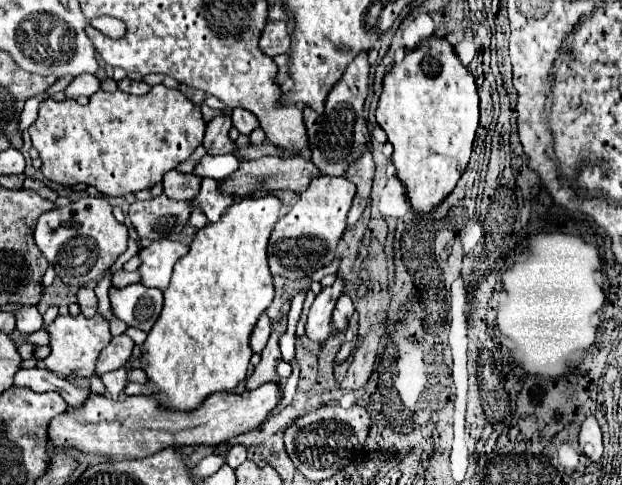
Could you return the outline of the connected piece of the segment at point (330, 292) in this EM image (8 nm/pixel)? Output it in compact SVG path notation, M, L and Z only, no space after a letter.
M337 277L335 283L331 287L325 287L319 297L315 299L315 303L311 305L311 311L309 311L309 321L307 321L307 327L305 327L305 335L323 345L331 331L333 331L333 325L331 325L331 313L333 313L333 307L335 307L335 301L337 297L343 293L345 289L345 279Z

